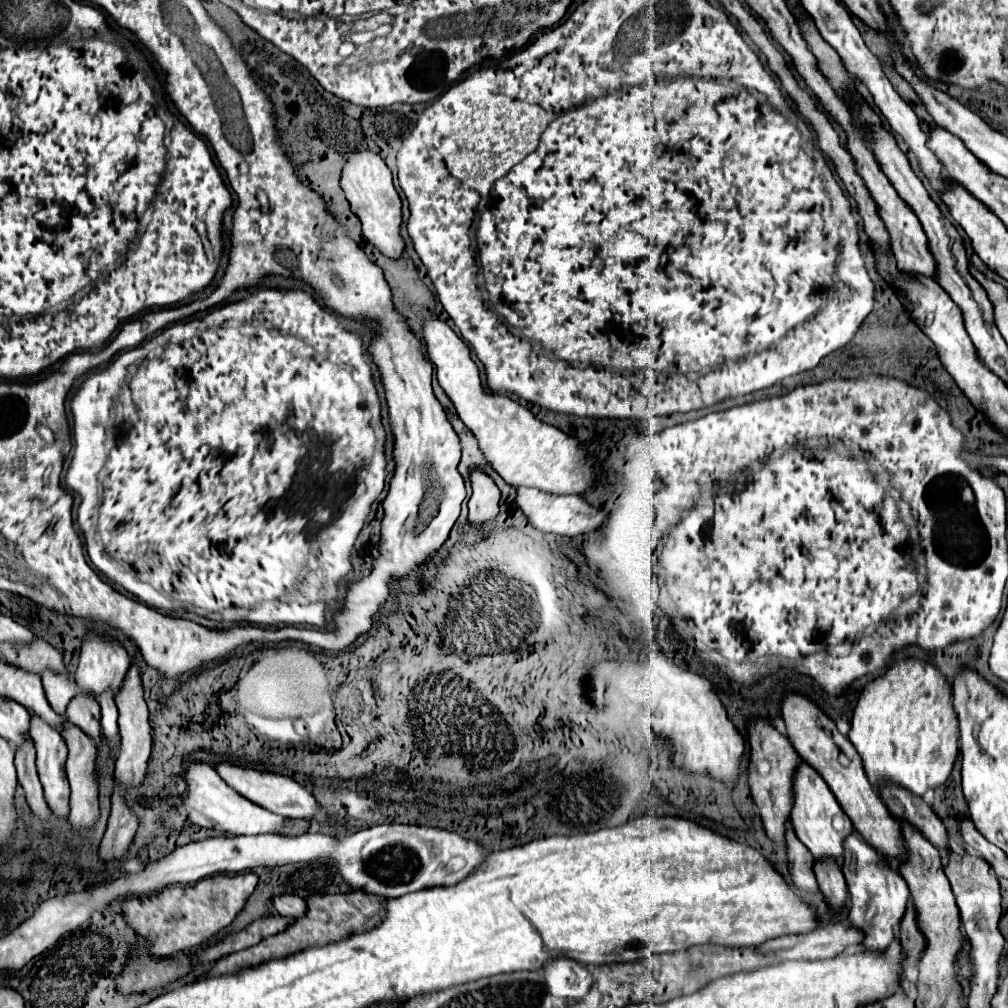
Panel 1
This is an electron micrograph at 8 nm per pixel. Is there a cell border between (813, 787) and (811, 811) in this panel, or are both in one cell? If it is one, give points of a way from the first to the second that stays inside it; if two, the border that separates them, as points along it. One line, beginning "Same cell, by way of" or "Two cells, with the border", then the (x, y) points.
Same cell, by way of (815, 799)

